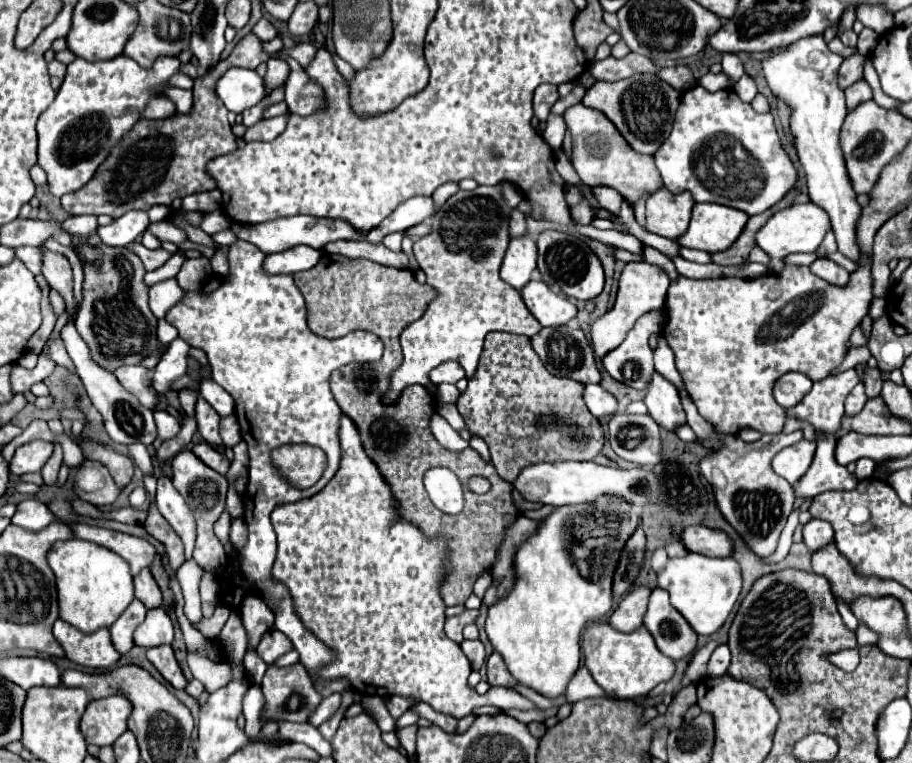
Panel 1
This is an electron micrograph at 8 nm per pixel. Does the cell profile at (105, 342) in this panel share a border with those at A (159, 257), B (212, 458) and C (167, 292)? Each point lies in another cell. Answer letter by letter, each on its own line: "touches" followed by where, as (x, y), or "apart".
A: touches (138, 256)
B: apart
C: touches (149, 306)

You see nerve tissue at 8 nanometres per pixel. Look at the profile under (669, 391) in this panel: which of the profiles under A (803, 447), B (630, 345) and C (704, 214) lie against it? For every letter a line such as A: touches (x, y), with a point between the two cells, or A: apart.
A: apart
B: touches (648, 380)
C: apart

